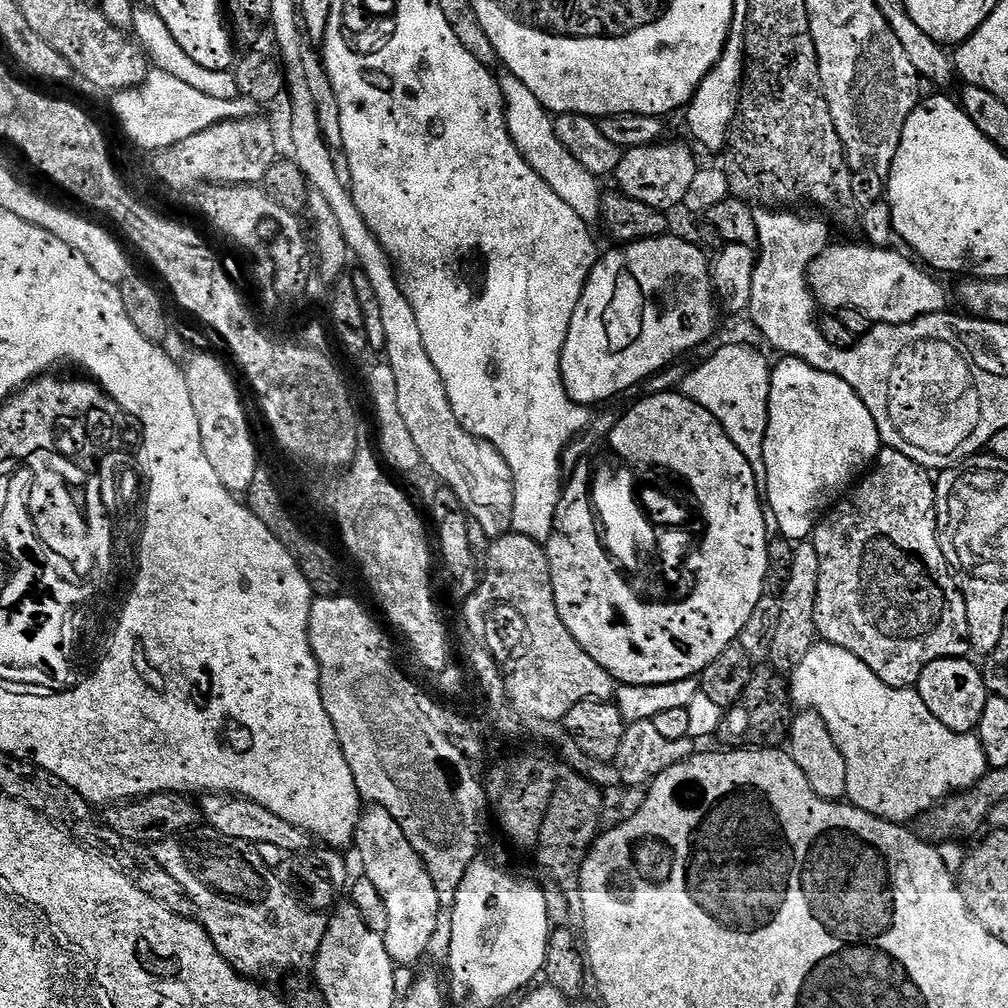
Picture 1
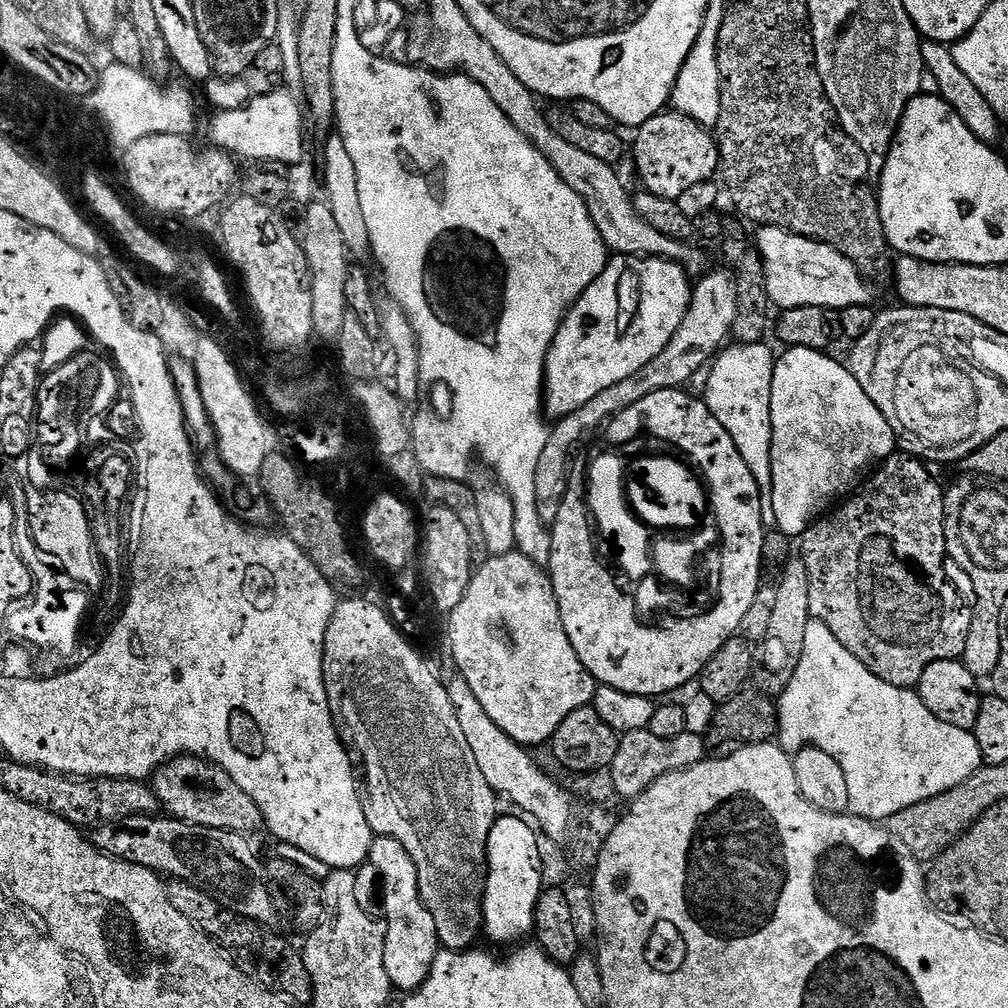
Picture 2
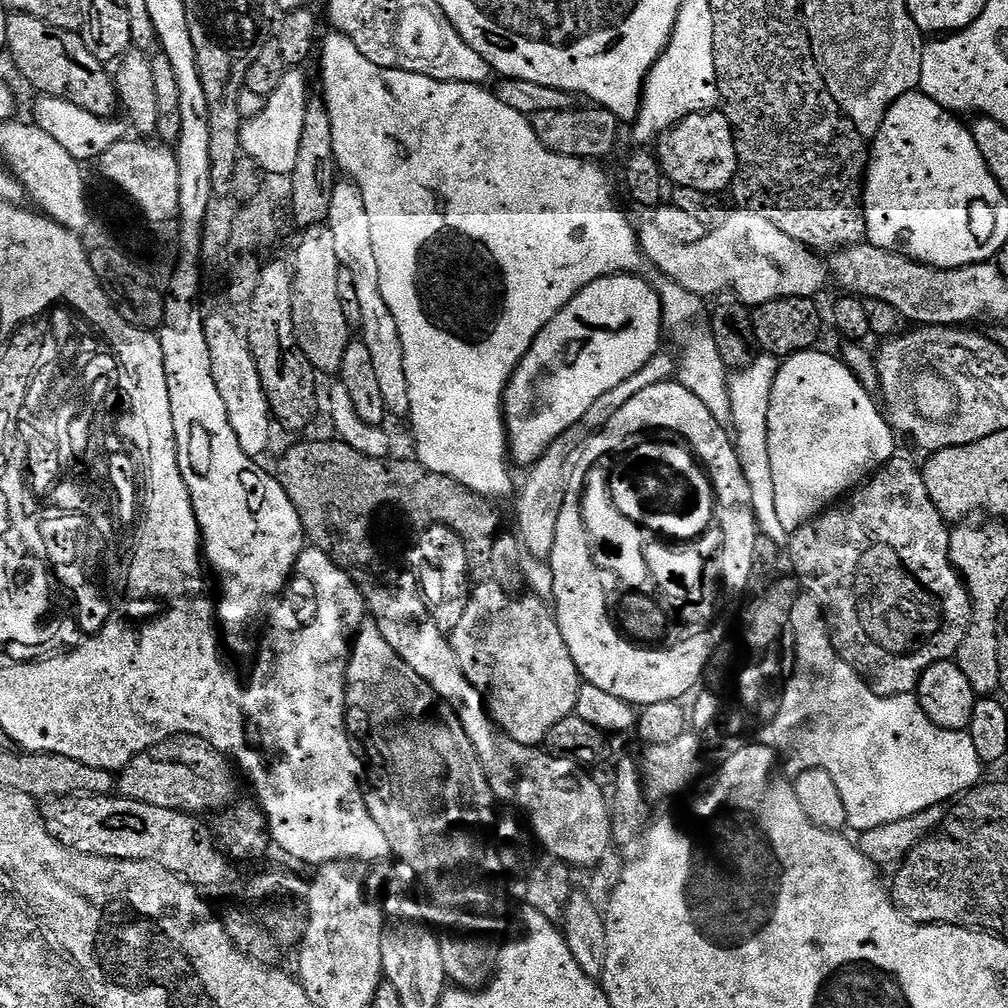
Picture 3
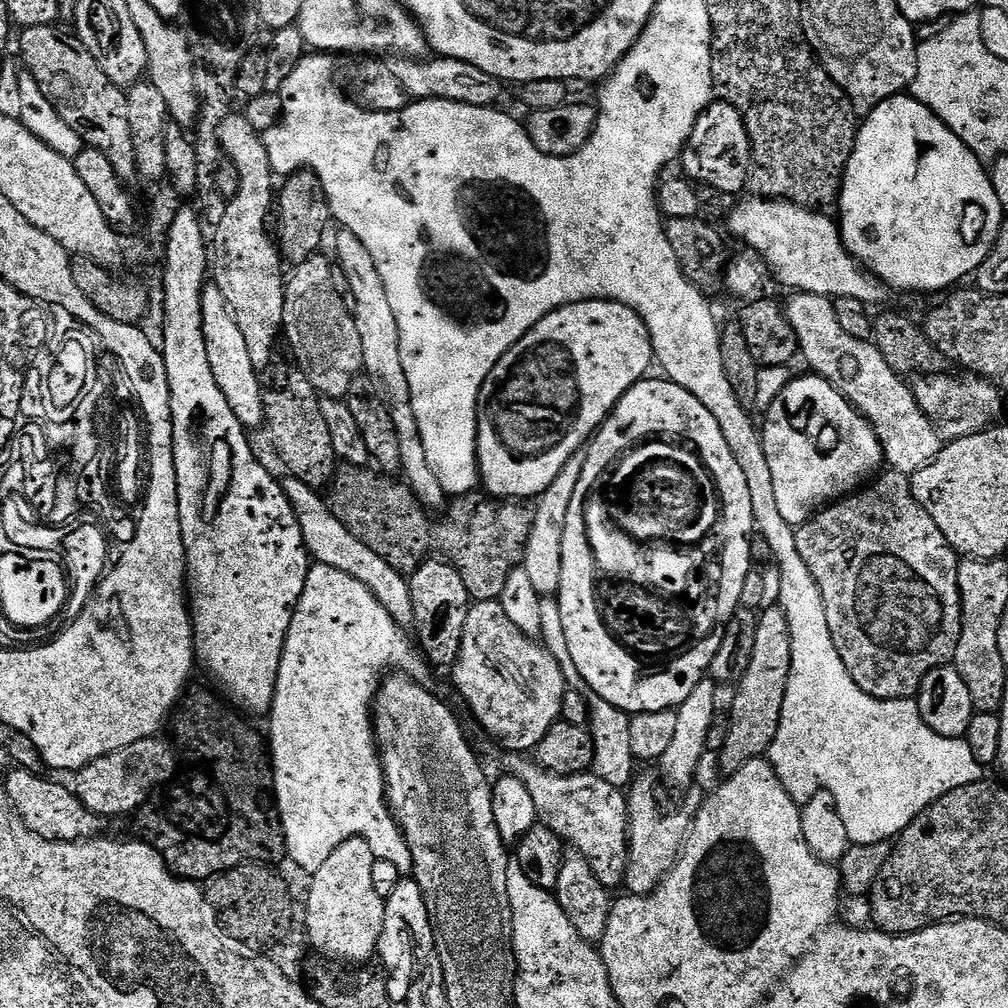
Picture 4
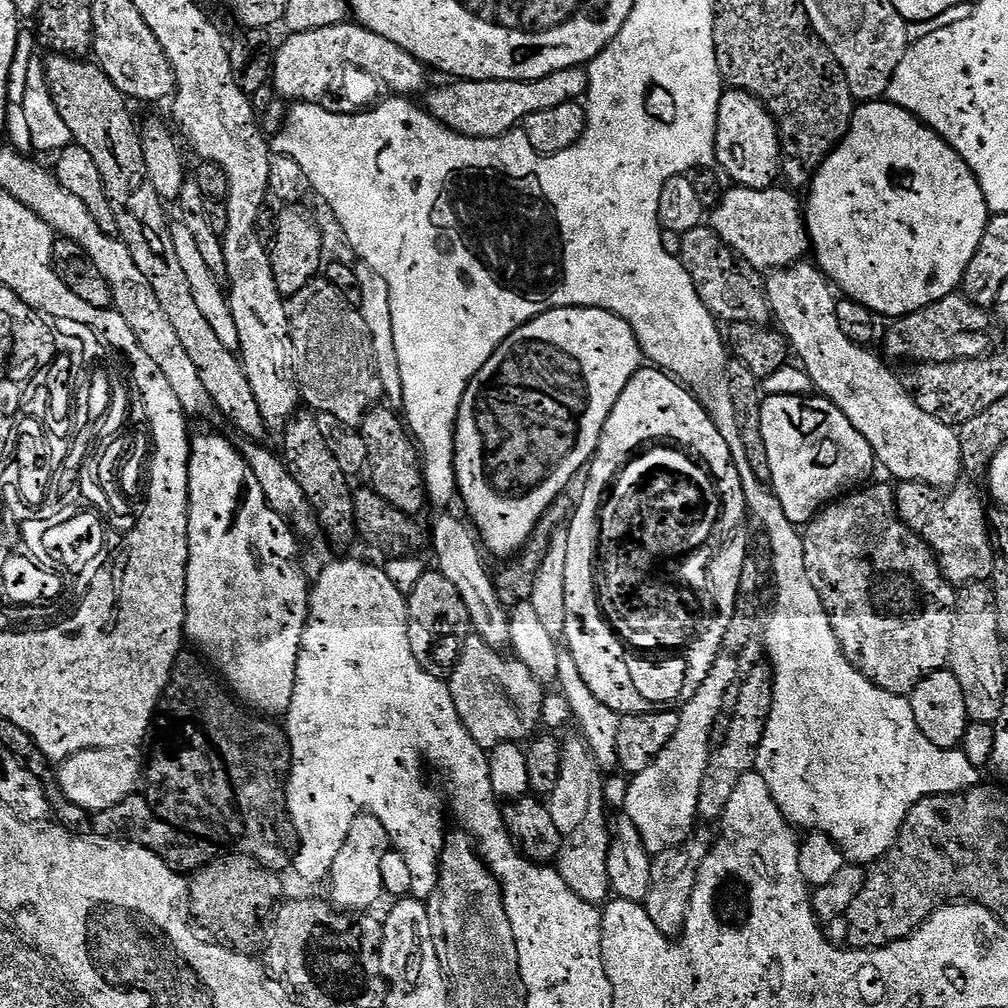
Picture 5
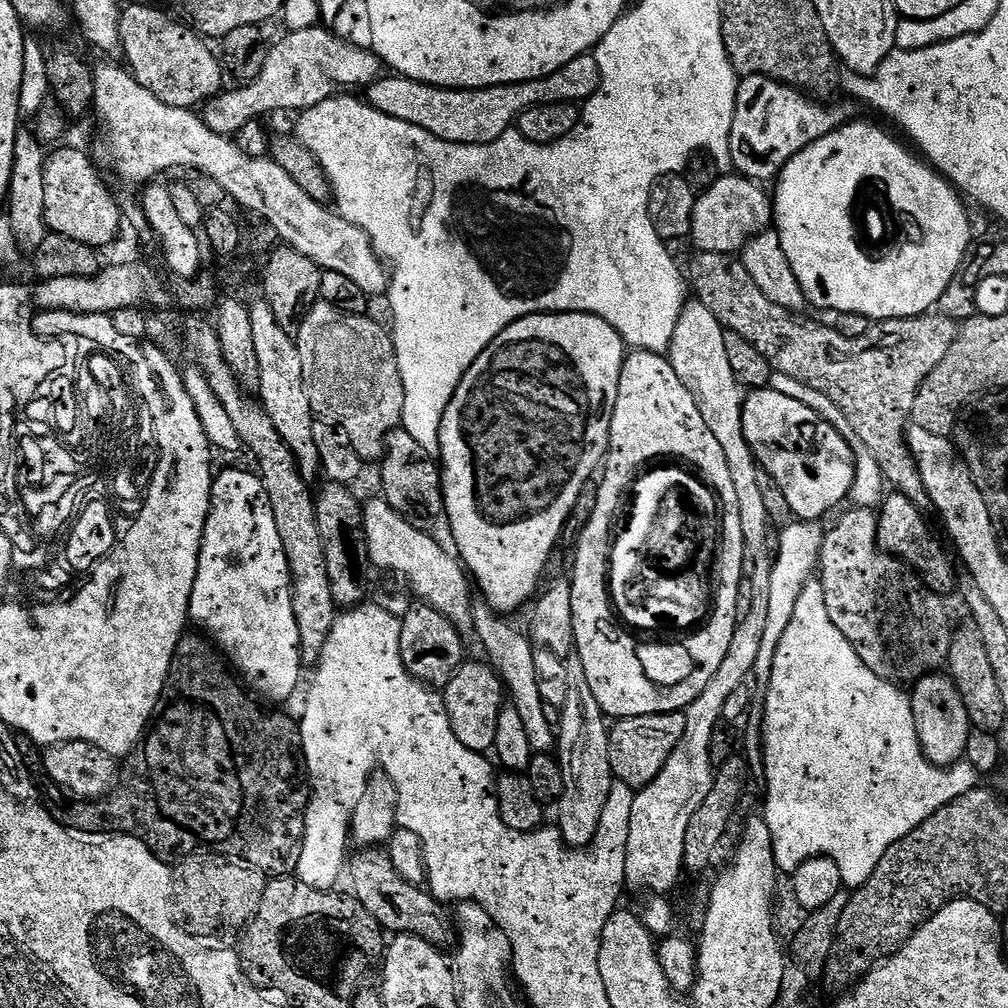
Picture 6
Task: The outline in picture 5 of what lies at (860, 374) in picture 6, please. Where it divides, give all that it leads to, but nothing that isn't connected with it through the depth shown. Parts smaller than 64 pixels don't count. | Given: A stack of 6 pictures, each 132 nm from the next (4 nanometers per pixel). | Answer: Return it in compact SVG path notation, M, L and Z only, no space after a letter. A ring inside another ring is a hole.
M711 226L685 232L679 240L678 255L684 263L686 274L690 274L690 282L694 282L698 298L702 298L706 310L710 310L717 321L767 325L773 319L772 307L768 305L765 277L754 266L750 266L748 260L736 255L729 244L723 244ZM953 294L933 304L927 304L922 310L911 312L908 316L893 319L889 323L892 325L889 328L887 325L882 336L885 352L883 355L893 356L896 360L912 360L911 362L916 364L945 364L951 360L974 360L985 355L993 347L992 320L994 324L994 316L989 309L970 303L962 294Z

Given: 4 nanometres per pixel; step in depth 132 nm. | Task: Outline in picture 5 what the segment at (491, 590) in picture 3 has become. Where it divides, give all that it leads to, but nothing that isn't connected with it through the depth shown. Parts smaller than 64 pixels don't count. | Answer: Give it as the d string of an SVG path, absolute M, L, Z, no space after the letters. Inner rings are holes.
M475 634L469 635L460 651L456 669L447 681L454 698L454 710L458 710L462 726L470 730L470 738L474 738L474 742L478 742L478 746L485 750L491 750L499 744L527 741L541 727L545 685L538 683L534 674L530 674L520 660L504 655L508 654L490 647Z

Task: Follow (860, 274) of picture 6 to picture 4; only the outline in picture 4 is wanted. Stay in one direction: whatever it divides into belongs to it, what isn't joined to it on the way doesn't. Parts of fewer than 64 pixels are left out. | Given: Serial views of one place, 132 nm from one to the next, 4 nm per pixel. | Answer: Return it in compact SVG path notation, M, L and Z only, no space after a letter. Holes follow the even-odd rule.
M910 94L886 98L878 106L871 108L865 116L868 117L865 120L863 117L862 123L856 129L856 145L844 171L844 181L840 187L838 201L840 237L844 240L846 250L861 266L887 284L889 289L895 291L897 288L900 292L940 292L943 288L951 289L953 286L959 285L964 282L959 282L959 280L964 280L967 276L969 279L980 267L980 263L988 257L1000 233L1000 226L1006 220L1006 213L998 202L998 194L994 194L992 178L985 161L979 160L968 149L966 142L962 142L962 138L958 138L958 134L954 134L954 130L950 130L950 126L946 126L946 122L942 122L930 109L922 106L922 102L918 102Z

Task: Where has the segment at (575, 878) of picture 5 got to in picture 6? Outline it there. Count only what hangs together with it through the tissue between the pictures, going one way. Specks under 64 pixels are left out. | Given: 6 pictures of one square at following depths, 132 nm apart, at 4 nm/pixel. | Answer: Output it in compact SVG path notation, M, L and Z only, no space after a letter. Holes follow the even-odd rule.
M573 649L565 657L565 664L568 688L566 702L561 708L560 727L556 732L556 757L563 774L564 793L558 801L560 810L556 824L564 843L574 850L582 850L591 845L597 834L614 783L609 758L610 728L587 681L581 655Z

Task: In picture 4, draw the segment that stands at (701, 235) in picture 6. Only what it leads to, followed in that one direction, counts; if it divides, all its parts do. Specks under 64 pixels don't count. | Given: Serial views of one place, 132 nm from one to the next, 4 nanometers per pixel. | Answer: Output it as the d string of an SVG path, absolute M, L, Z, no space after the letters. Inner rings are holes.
M755 194L749 195L749 197L749 200L742 201L741 204L729 214L728 228L733 232L734 235L737 236L738 239L741 240L742 243L744 243L743 247L745 249L755 252L756 255L768 265L774 280L776 276L778 283L785 284L786 287L792 288L788 290L799 290L802 292L809 292L810 294L818 294L819 296L827 296L833 301L837 300L838 298L858 298L858 302L862 302L863 304L869 306L875 306L875 304L884 304L887 302L888 295L890 295L890 289L888 285L884 284L876 276L872 275L871 272L865 270L860 265L860 263L855 260L852 255L850 255L850 253L846 250L844 240L840 237L839 223L837 223L833 217L831 220L831 218L828 217L828 214L825 214L823 211L813 210L811 208L803 208L797 204L792 204L788 200L766 200L764 197L757 196Z

